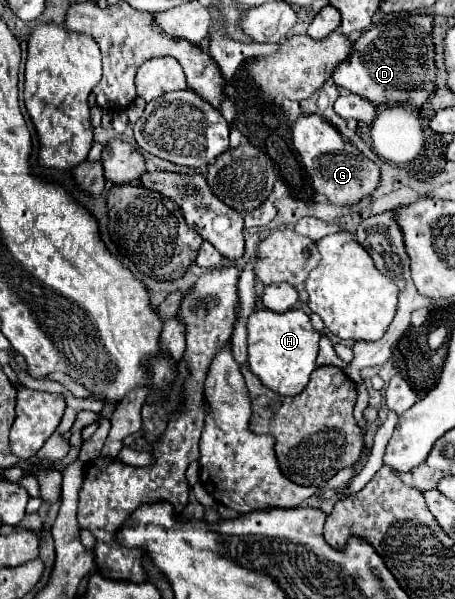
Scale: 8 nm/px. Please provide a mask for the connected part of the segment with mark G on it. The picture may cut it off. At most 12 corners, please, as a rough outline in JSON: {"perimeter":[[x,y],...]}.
{"perimeter":[[324,117],[292,141],[314,189],[336,205],[368,197],[380,169]]}

